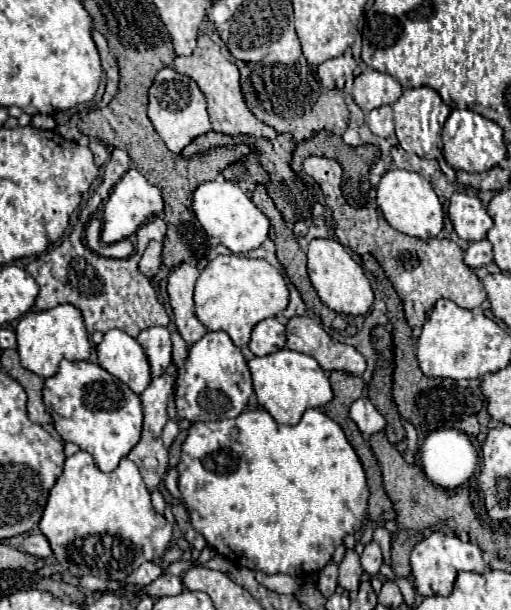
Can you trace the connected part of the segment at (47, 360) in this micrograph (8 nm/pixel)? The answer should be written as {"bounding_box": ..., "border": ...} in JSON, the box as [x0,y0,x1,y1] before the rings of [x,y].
{"bounding_box":[16,303,92,379],"border":[[[70,303],[56,305],[48,311],[28,311],[16,327],[16,341],[18,341],[16,349],[20,355],[22,367],[26,367],[28,371],[32,371],[44,379],[52,377],[52,373],[56,373],[58,363],[62,359],[82,361],[82,359],[88,359],[90,351],[92,351],[92,343],[88,339],[86,327],[84,327],[82,313],[80,313],[80,309],[76,309]]]}

